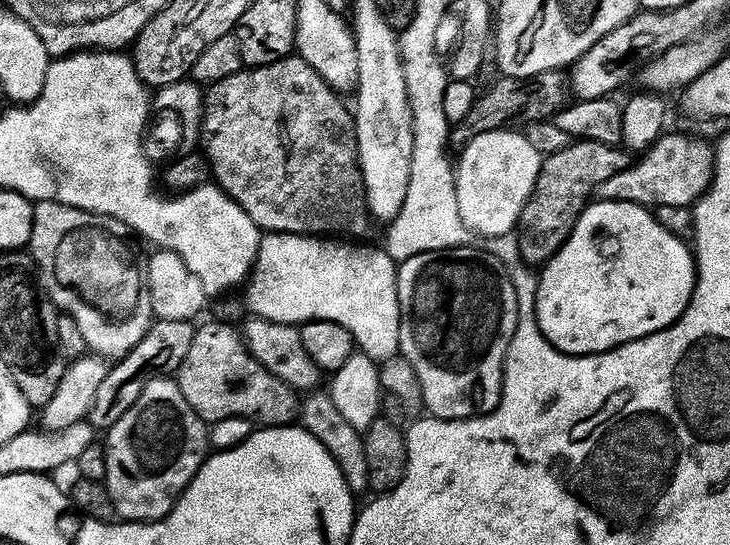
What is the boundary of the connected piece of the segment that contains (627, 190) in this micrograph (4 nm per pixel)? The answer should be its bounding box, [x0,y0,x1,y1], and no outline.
[598,131,714,208]

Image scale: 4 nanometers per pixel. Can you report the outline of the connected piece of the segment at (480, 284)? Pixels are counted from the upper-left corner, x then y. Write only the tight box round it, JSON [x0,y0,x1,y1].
[396,247,518,420]

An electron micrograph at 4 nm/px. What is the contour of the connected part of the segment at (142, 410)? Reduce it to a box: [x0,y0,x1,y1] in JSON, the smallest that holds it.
[103,378,210,522]

